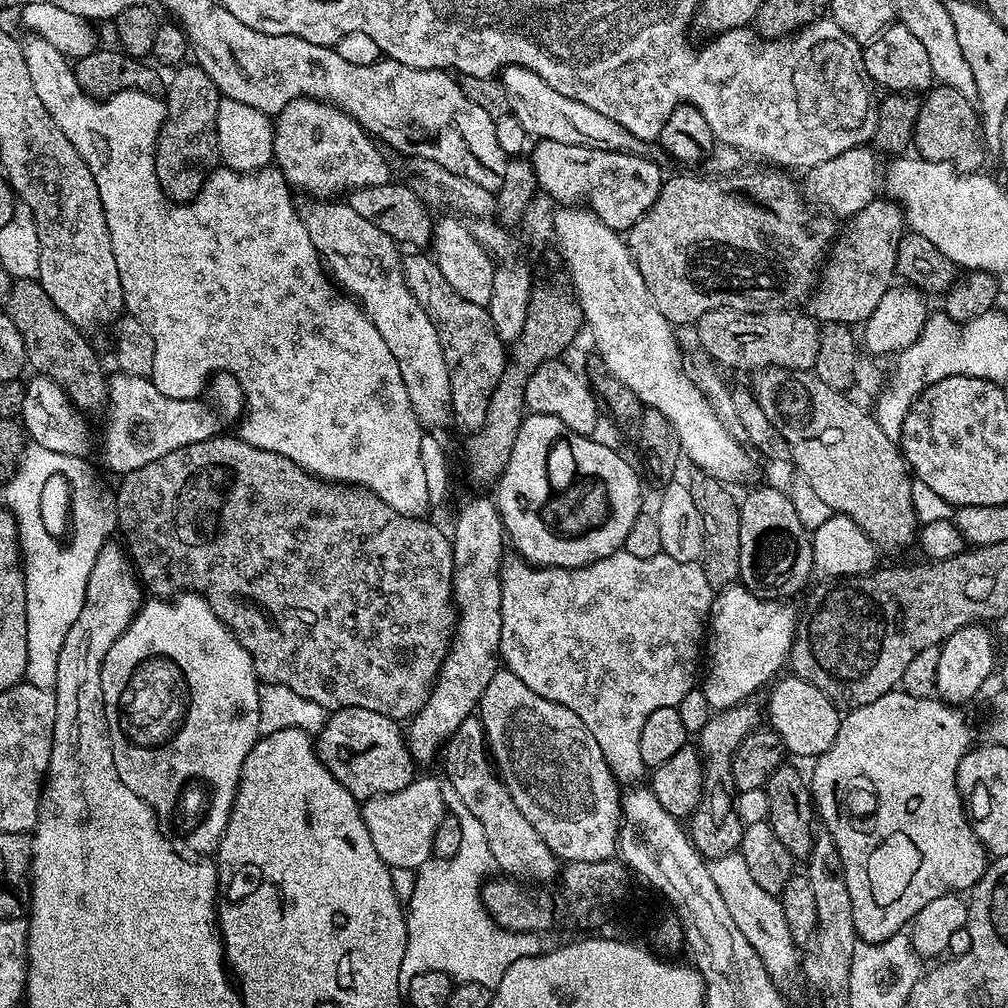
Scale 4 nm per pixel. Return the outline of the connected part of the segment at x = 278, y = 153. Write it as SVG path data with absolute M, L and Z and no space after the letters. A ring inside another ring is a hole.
M295 100L274 117L272 154L275 167L293 189L301 188L312 198L332 198L335 192L389 183L388 168L379 150L373 137L353 116L321 100Z

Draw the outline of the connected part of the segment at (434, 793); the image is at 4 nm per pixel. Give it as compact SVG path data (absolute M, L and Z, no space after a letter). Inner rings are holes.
M430 777L413 779L401 792L371 796L363 801L360 814L370 830L370 842L374 842L374 850L378 850L378 858L389 868L408 868L417 870L431 859L432 843L436 831L446 817L444 796L440 793L440 784Z

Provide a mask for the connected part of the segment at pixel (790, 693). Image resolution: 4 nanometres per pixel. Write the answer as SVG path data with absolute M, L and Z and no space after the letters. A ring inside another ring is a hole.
M787 675L772 690L766 704L766 720L769 727L781 737L785 749L792 755L815 758L833 745L840 729L842 716L832 700L812 683L797 676Z

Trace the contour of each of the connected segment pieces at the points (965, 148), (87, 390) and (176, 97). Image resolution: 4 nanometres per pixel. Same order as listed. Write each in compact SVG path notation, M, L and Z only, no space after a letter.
M936 86L934 96L925 95L920 102L916 123L912 125L912 144L924 144L919 159L933 160L935 164L948 164L958 172L972 174L983 160L981 117L973 101L967 100L958 90Z
M39 279L19 280L9 287L6 297L6 314L18 326L24 343L24 354L29 365L36 367L41 376L48 376L72 399L73 405L85 413L103 409L109 399L108 384L100 369L100 360L87 340L85 333L68 321L66 314L50 302L50 294L40 285Z
M185 62L173 72L166 84L164 124L156 140L156 177L169 200L187 202L200 193L218 160L216 119L222 95L195 62Z

